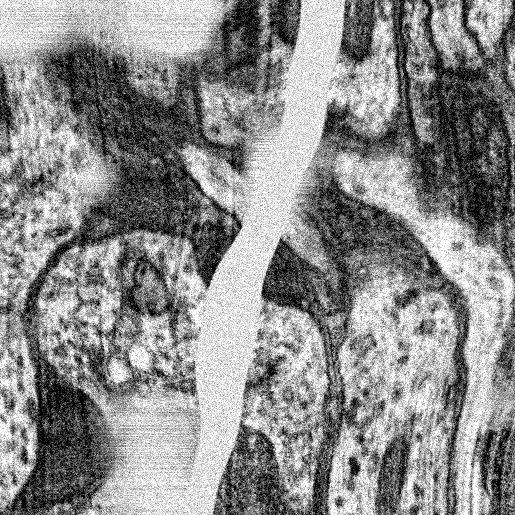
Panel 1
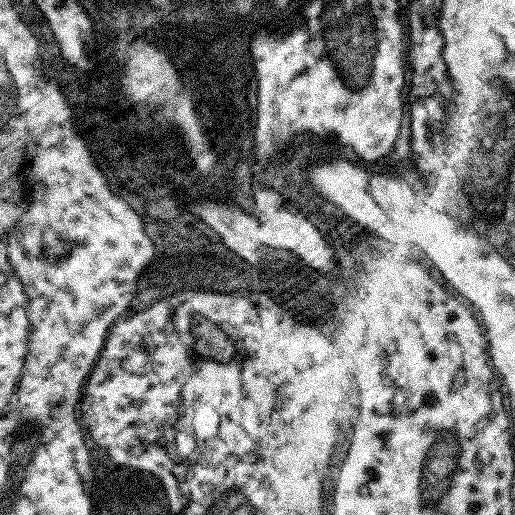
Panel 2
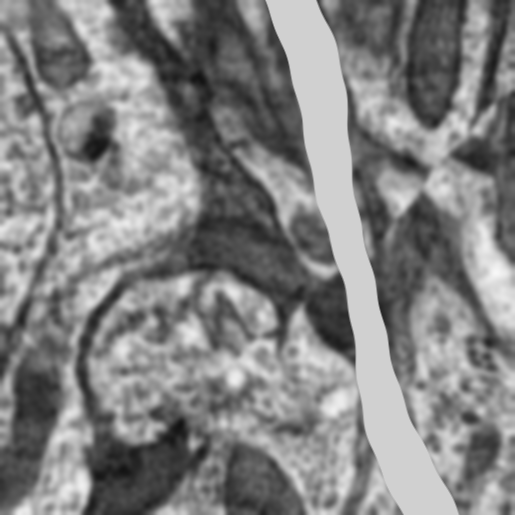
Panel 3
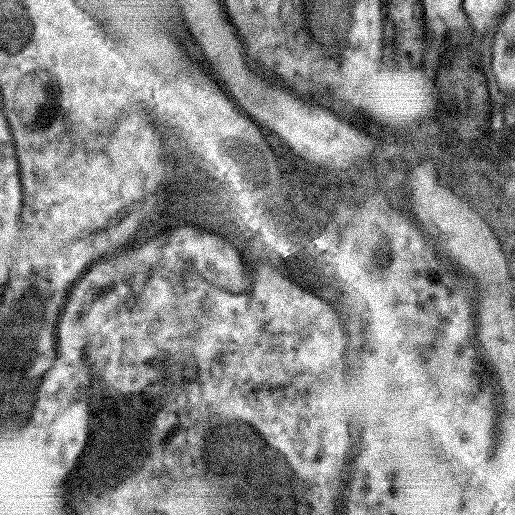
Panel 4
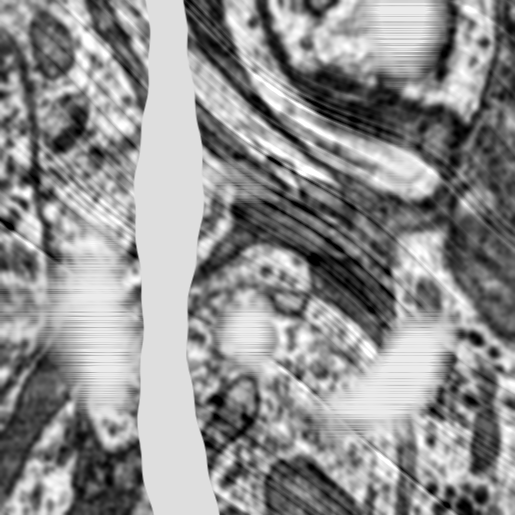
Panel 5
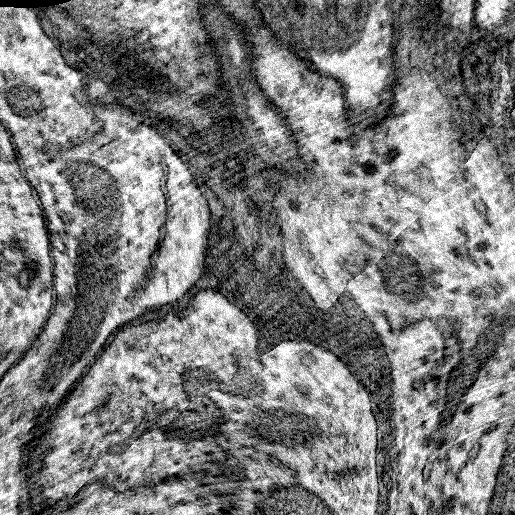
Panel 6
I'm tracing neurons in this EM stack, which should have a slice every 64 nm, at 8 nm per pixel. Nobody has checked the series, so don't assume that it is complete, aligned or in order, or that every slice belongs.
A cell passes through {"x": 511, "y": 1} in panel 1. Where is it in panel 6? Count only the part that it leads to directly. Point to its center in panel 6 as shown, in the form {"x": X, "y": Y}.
{"x": 493, "y": 6}

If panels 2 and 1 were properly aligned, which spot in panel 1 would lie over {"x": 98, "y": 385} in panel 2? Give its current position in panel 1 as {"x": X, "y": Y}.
{"x": 44, "y": 296}

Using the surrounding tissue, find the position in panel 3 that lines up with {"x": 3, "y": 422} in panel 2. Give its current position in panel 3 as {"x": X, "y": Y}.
{"x": 8, "y": 370}

